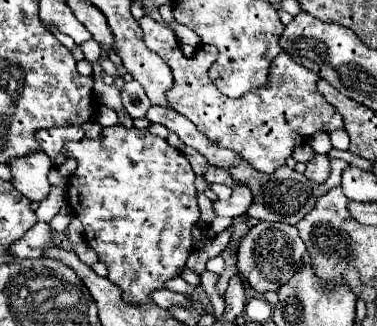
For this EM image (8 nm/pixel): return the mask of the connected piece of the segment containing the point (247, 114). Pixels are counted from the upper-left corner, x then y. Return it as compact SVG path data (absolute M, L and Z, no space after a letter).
M142 17L140 27L144 31L146 47L156 51L172 69L174 87L166 97L174 111L190 119L218 147L228 147L240 153L254 169L274 173L286 163L292 149L306 143L316 131L332 133L344 129L344 121L336 119L336 109L316 91L318 75L294 63L286 53L280 53L272 61L266 87L252 89L240 99L230 99L216 91L214 83L208 79L208 67L218 57L216 47L200 45L194 57L184 57L180 43L164 23L154 21L152 17Z

